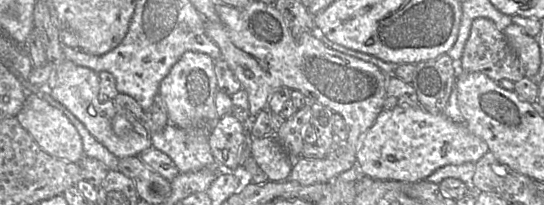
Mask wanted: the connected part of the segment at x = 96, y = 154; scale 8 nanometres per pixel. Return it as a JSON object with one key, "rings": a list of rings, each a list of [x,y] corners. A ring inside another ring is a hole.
{"rings":[[[37,92],[36,95],[52,107],[61,111],[69,119],[81,137],[84,156],[99,160],[109,170],[118,170],[119,158],[99,143],[67,108],[54,100],[49,93]]]}

